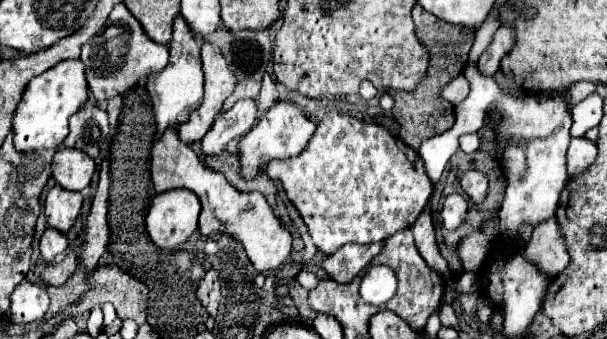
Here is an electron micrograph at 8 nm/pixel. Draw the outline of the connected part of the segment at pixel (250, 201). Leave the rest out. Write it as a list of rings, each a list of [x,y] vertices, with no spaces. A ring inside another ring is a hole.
[[[166,129],[166,133],[154,143],[150,175],[152,175],[156,193],[164,193],[168,189],[176,189],[176,187],[194,191],[202,203],[200,225],[198,225],[200,235],[212,237],[216,233],[218,235],[222,233],[222,235],[236,239],[244,247],[250,263],[254,265],[254,269],[258,273],[270,273],[288,259],[288,255],[292,251],[292,235],[274,217],[266,199],[260,193],[236,191],[222,173],[208,169],[204,163],[200,163],[194,149],[180,141],[176,129]]]

